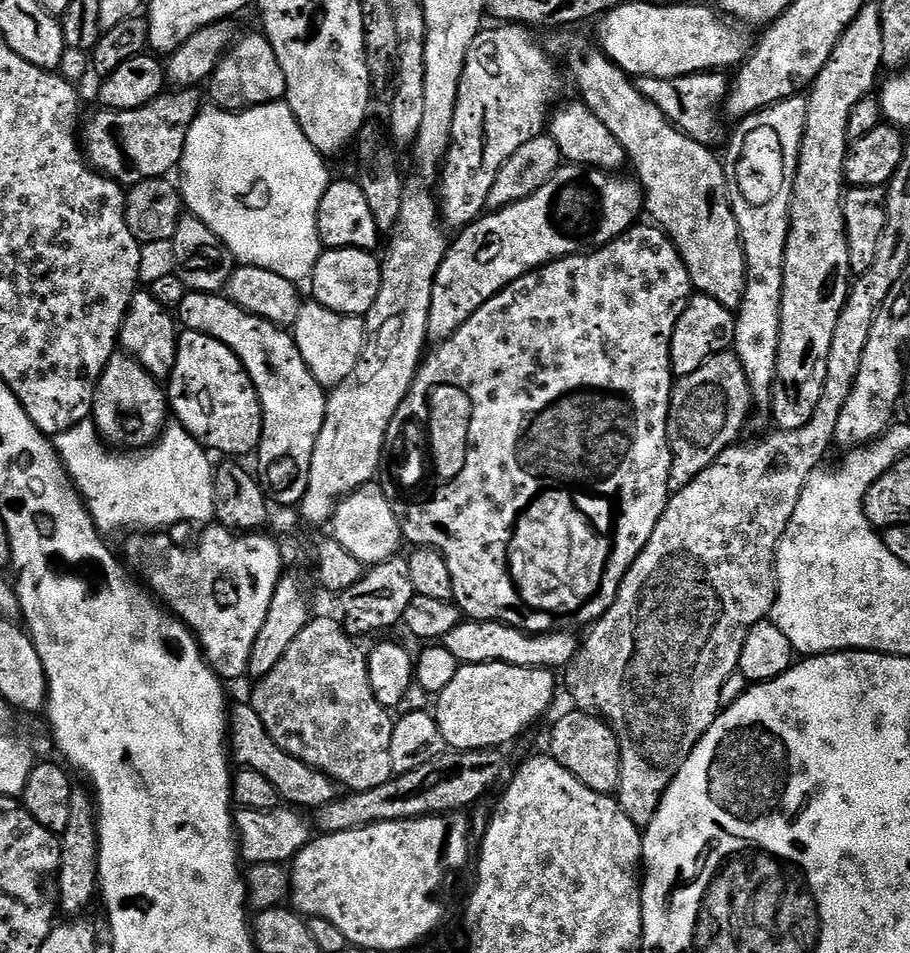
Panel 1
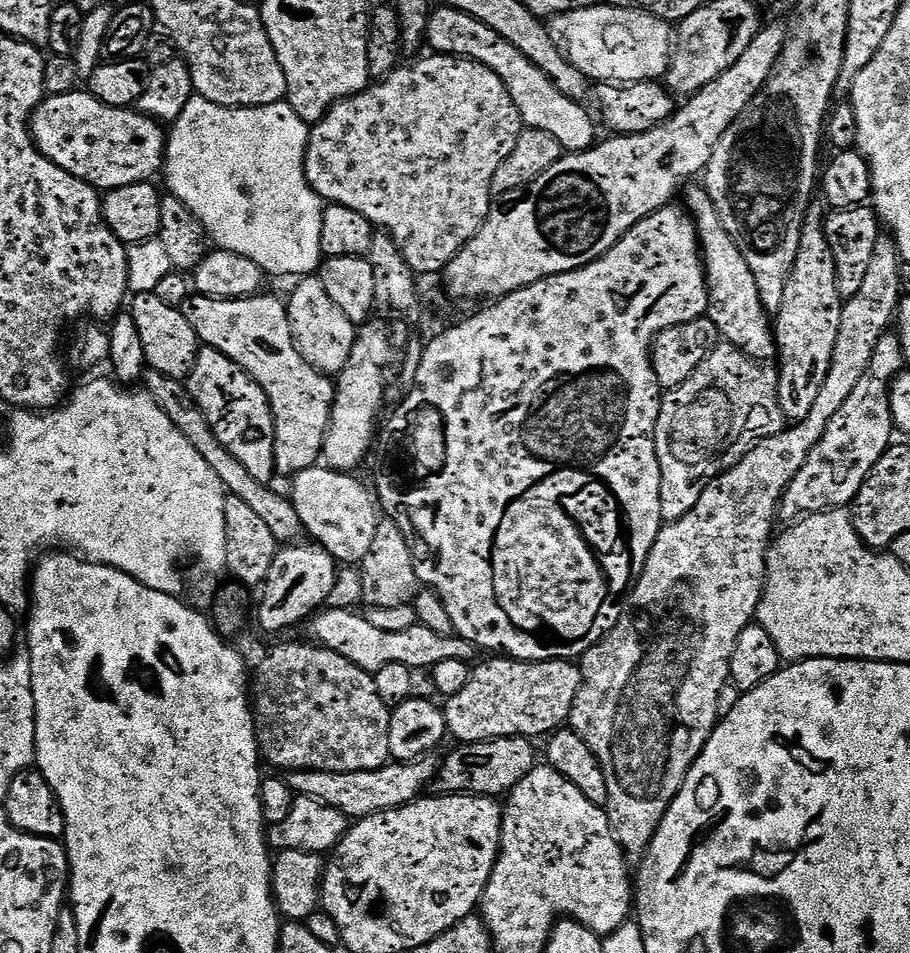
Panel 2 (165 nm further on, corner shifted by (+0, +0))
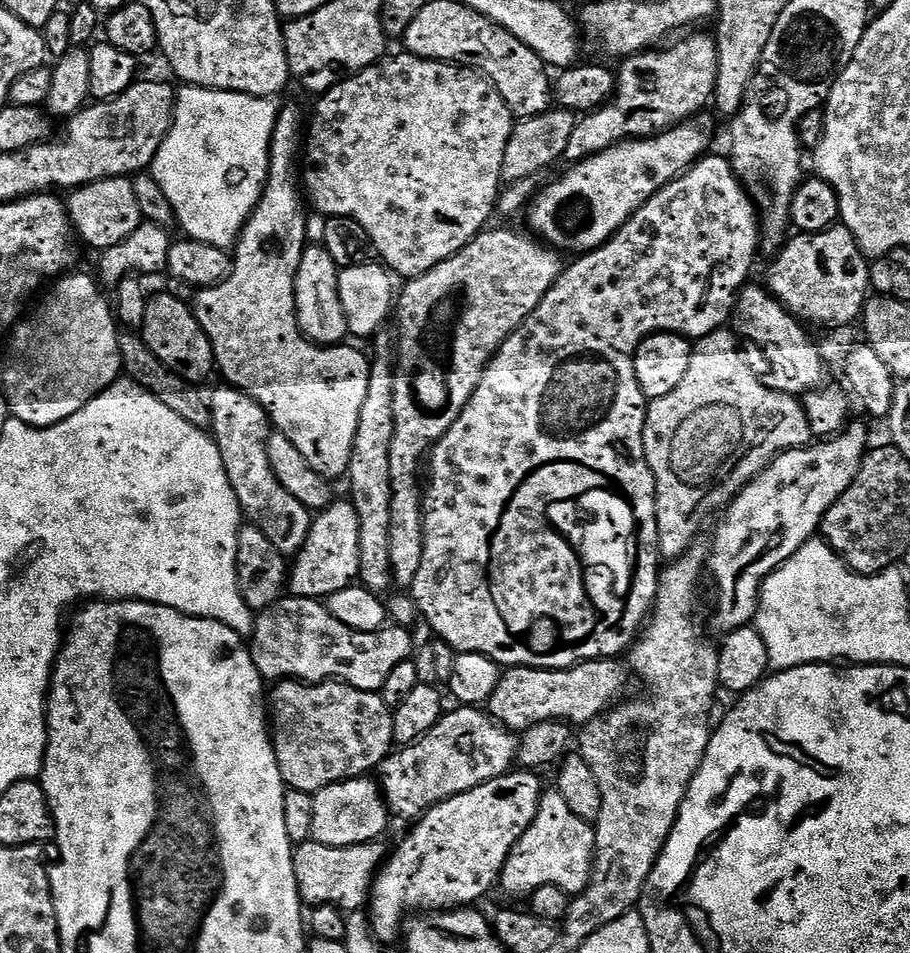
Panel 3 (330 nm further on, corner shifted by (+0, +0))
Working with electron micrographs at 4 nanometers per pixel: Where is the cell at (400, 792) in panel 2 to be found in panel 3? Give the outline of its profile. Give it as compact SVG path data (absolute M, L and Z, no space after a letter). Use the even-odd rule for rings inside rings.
M456 706L445 711L434 730L427 732L424 737L414 744L393 751L378 769L378 783L382 789L384 803L393 817L407 822L415 822L430 811L434 806L454 798L458 794L466 794L466 790L474 790L486 782L513 771L517 763L516 750L518 740L503 724L496 723L487 711L476 706Z

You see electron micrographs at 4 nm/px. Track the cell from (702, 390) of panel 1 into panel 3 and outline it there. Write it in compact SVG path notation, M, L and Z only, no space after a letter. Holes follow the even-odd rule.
M727 327L695 341L690 366L680 385L670 390L666 398L651 401L644 413L644 449L656 483L658 546L665 561L675 562L685 556L697 543L700 527L716 511L719 513L722 505L731 501L779 453L789 452L792 448L807 448L813 443L803 403L795 396L774 391L761 377L759 380L755 370L744 361L740 348L742 344L735 331Z

